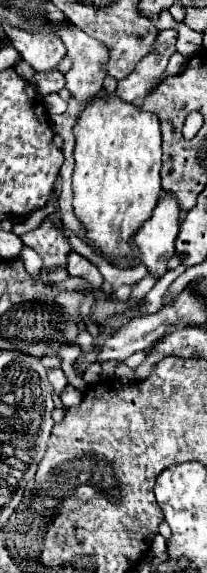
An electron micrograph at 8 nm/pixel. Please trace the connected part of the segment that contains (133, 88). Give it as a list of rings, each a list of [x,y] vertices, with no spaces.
[[[177,29],[159,31],[153,45],[157,49],[147,53],[143,61],[135,67],[135,71],[127,79],[121,79],[117,83],[115,95],[127,103],[141,103],[147,97],[149,89],[163,75],[167,61],[171,57],[171,47],[175,47],[175,41],[177,41]]]

